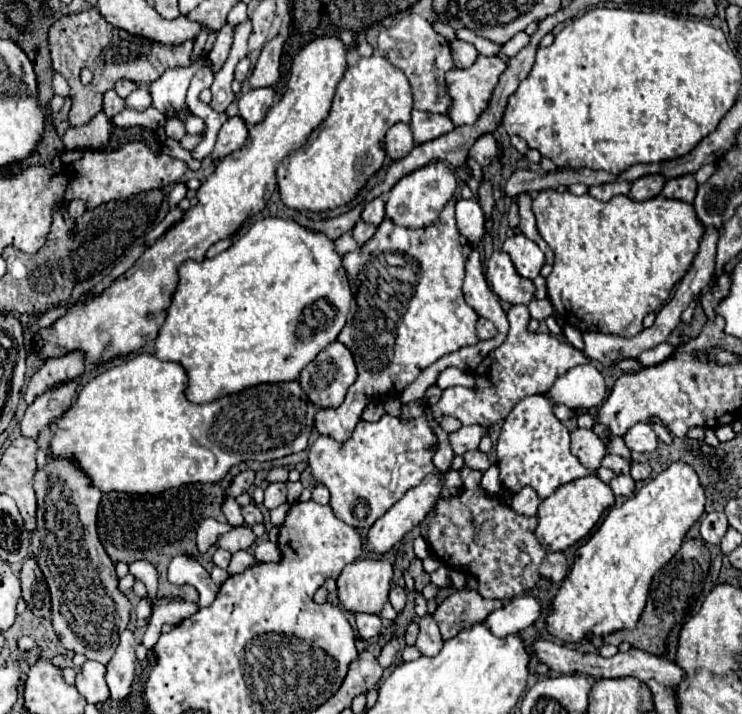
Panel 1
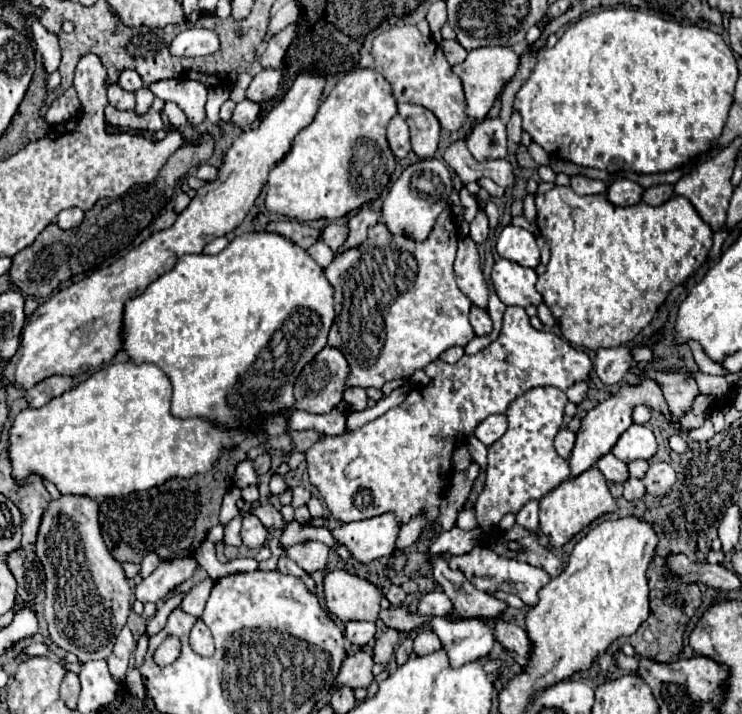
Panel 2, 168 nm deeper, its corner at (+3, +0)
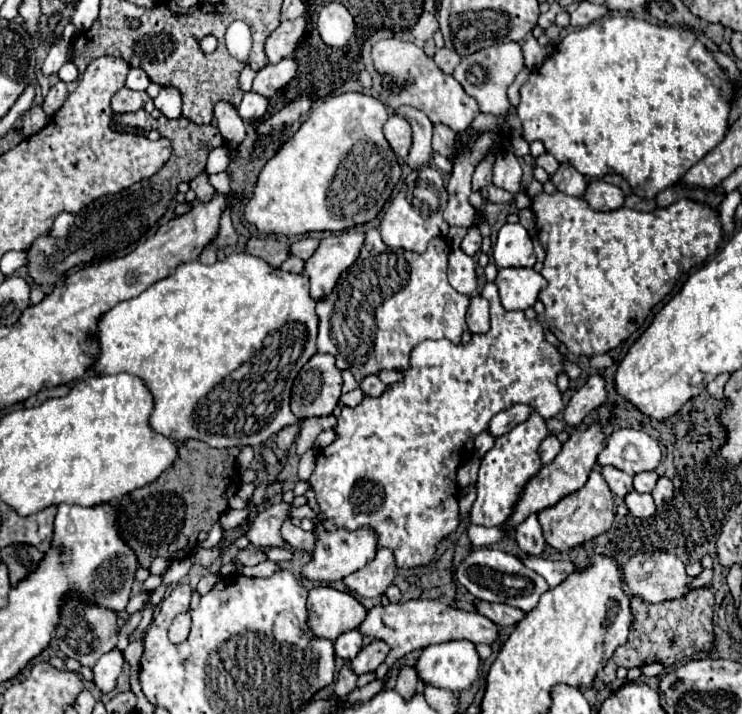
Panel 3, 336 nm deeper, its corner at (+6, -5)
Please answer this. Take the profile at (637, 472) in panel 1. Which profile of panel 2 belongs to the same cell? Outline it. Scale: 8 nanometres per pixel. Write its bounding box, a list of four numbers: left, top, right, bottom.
[642,462,676,498]

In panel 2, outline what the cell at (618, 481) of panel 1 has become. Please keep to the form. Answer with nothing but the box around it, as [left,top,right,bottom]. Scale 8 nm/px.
[624,478,646,500]

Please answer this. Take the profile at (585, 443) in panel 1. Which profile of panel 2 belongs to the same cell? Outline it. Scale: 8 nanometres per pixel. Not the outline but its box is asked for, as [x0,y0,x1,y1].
[554,428,576,458]

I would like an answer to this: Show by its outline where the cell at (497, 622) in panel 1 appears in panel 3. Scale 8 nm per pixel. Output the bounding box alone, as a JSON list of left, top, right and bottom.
[415,641,479,691]

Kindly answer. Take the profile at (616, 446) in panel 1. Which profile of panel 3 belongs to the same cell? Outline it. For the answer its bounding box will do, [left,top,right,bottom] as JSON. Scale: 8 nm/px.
[633,471,659,493]

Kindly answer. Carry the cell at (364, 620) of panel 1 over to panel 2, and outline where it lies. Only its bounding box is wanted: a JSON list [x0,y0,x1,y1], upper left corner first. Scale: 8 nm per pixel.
[344,622,376,646]

